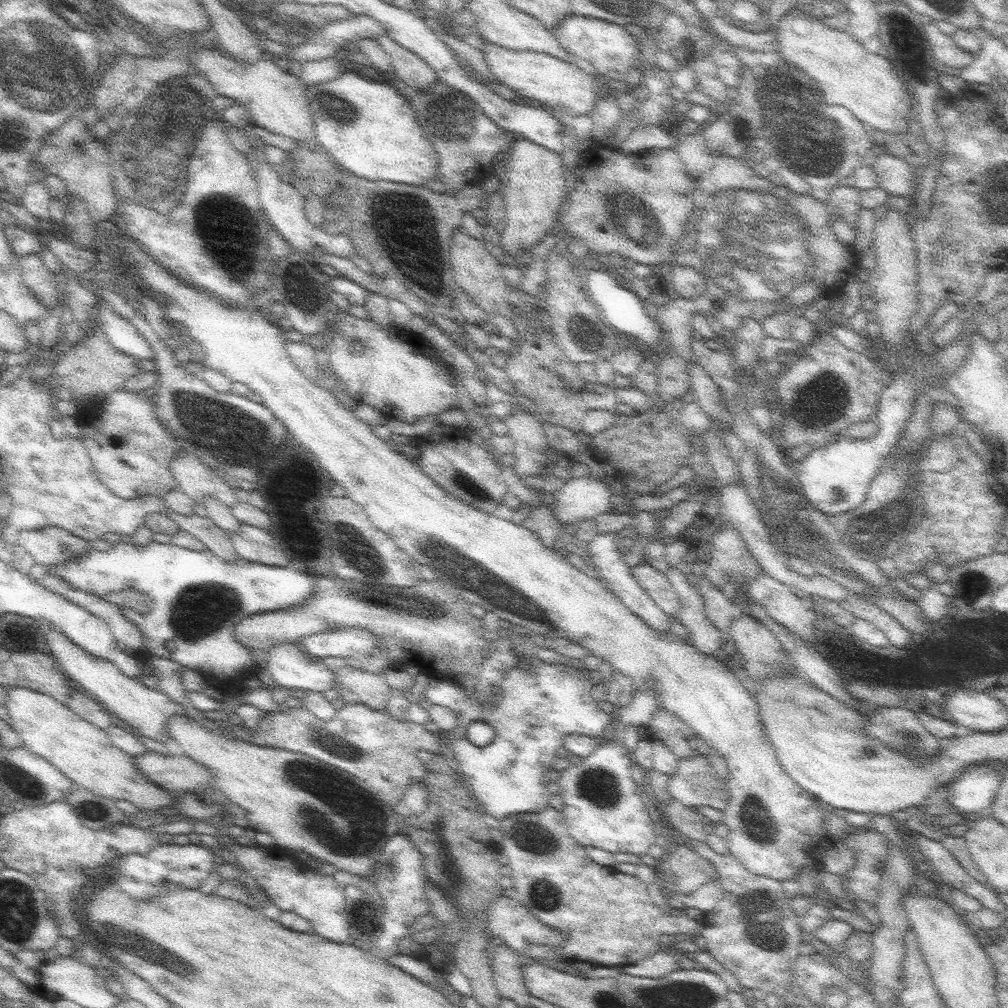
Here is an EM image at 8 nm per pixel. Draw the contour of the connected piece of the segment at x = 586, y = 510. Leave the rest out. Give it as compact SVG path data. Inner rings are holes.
M583 476L571 478L565 486L553 492L555 504L549 506L559 520L559 524L575 524L585 518L597 518L605 512L615 510L609 502L611 490L599 478Z

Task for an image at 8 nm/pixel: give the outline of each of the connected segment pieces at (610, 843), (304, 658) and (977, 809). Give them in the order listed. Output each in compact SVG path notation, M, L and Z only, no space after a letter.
M641 690L637 692L631 700L625 700L623 706L615 712L613 718L613 726L609 728L607 736L601 740L601 746L595 748L587 758L583 758L577 764L569 764L569 768L561 770L561 778L557 780L559 788L561 788L561 800L563 800L563 818L565 818L565 826L569 830L569 834L577 840L577 844L581 846L595 846L601 850L607 850L611 854L635 854L637 858L649 854L649 848L659 840L653 832L653 826L659 824L659 818L655 816L655 812L651 808L645 808L645 804L639 798L637 792L637 784L631 778L629 766L633 764L631 760L631 752L625 748L623 738L625 738L625 728L635 726L641 732L645 732L645 728L649 726L653 714L659 710L659 700L655 696L655 690Z
M279 644L267 652L267 674L285 690L327 692L333 688L335 674L317 658L311 658L299 644Z
M989 764L969 766L967 772L951 784L949 806L955 814L981 814L993 808L993 798L1003 782L1003 772L995 772Z

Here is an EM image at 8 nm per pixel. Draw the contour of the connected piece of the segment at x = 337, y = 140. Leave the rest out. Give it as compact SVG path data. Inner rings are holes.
M345 72L335 80L307 86L305 96L313 112L317 142L351 176L405 186L439 180L437 152L425 138L413 106L393 88L391 80L373 82L361 74Z

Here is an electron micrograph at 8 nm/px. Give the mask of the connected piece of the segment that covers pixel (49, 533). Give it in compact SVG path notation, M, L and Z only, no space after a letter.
M43 526L39 530L21 530L17 542L35 558L37 566L57 566L79 556L85 556L91 546L87 540L73 536L57 526Z

